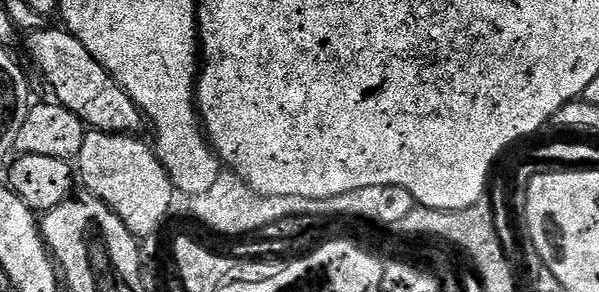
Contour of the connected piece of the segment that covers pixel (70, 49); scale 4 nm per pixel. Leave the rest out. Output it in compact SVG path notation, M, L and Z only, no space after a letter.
M67 29L33 30L27 37L28 51L42 74L48 78L58 102L78 112L89 128L109 133L136 133L140 127L141 108L137 100L92 56L84 44Z

